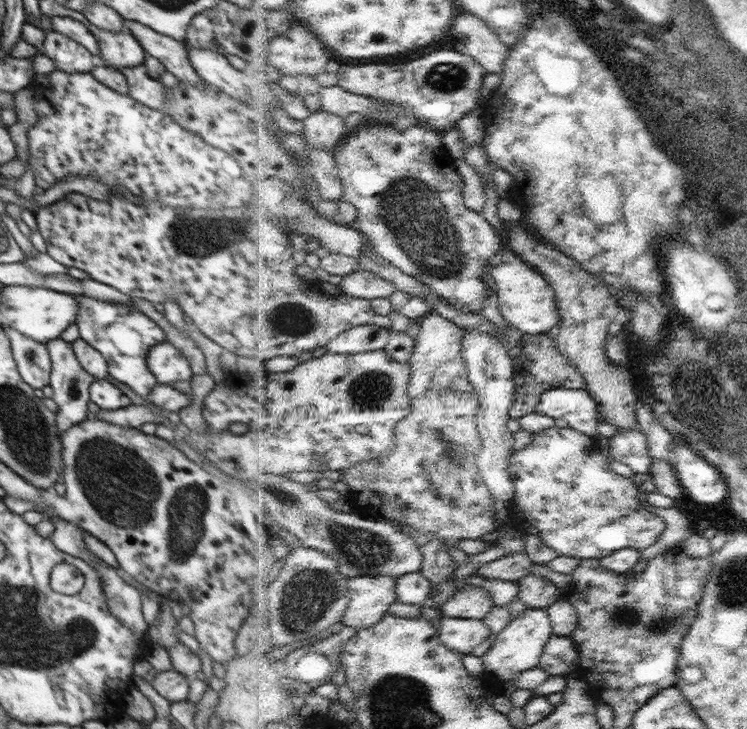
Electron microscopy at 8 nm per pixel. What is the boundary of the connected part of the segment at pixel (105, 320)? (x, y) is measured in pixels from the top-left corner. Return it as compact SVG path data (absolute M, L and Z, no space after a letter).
M74 294L74 297L80 303L78 318L75 322L80 338L106 359L108 374L114 380L126 384L140 398L148 399L152 388L159 384L148 368L148 351L154 345L167 340L164 330L136 307L130 308L124 304L114 304L114 302L106 302L106 300L98 300L82 294Z

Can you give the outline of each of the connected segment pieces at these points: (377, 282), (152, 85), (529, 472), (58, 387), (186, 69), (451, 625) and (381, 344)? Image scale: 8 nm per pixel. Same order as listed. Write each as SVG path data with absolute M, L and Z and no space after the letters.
M364 268L344 277L342 285L344 292L372 300L390 298L399 290L396 283L384 278L380 273Z
M134 66L133 68L123 68L121 73L128 82L128 96L134 98L136 102L144 104L150 108L164 110L164 99L166 99L166 87L160 81L150 78L146 66Z
M576 428L544 430L534 434L533 443L513 454L511 474L517 485L516 524L524 532L532 532L552 546L561 556L602 560L613 556L624 548L643 551L658 544L669 528L668 522L644 508L640 498L640 488L634 478L626 478L612 468L612 458L602 452L605 442L597 436L590 436Z
M56 338L45 344L52 360L52 370L50 373L50 386L52 387L52 400L58 406L56 416L63 416L70 420L74 425L85 422L89 418L88 410L89 388L92 382L97 378L86 372L82 365L78 362L74 350L72 350L72 342L64 341L62 338Z
M123 20L124 28L136 37L147 56L152 56L162 62L165 71L171 72L180 81L186 81L190 85L208 84L196 74L188 61L187 48L183 41L174 40L170 36L158 34L145 24L134 20Z
M445 615L442 617L440 631L442 641L448 647L464 653L464 656L472 654L476 646L480 646L493 634L493 628L486 619L456 619Z
M363 324L337 336L329 344L328 350L338 354L382 350L390 342L391 331L378 324Z

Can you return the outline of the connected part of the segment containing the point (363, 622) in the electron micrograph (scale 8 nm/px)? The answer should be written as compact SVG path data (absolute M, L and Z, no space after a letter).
M396 576L354 577L349 579L349 585L350 604L343 622L356 630L378 624L399 599Z

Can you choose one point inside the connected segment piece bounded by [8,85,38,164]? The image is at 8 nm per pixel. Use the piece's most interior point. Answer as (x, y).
(26, 116)

